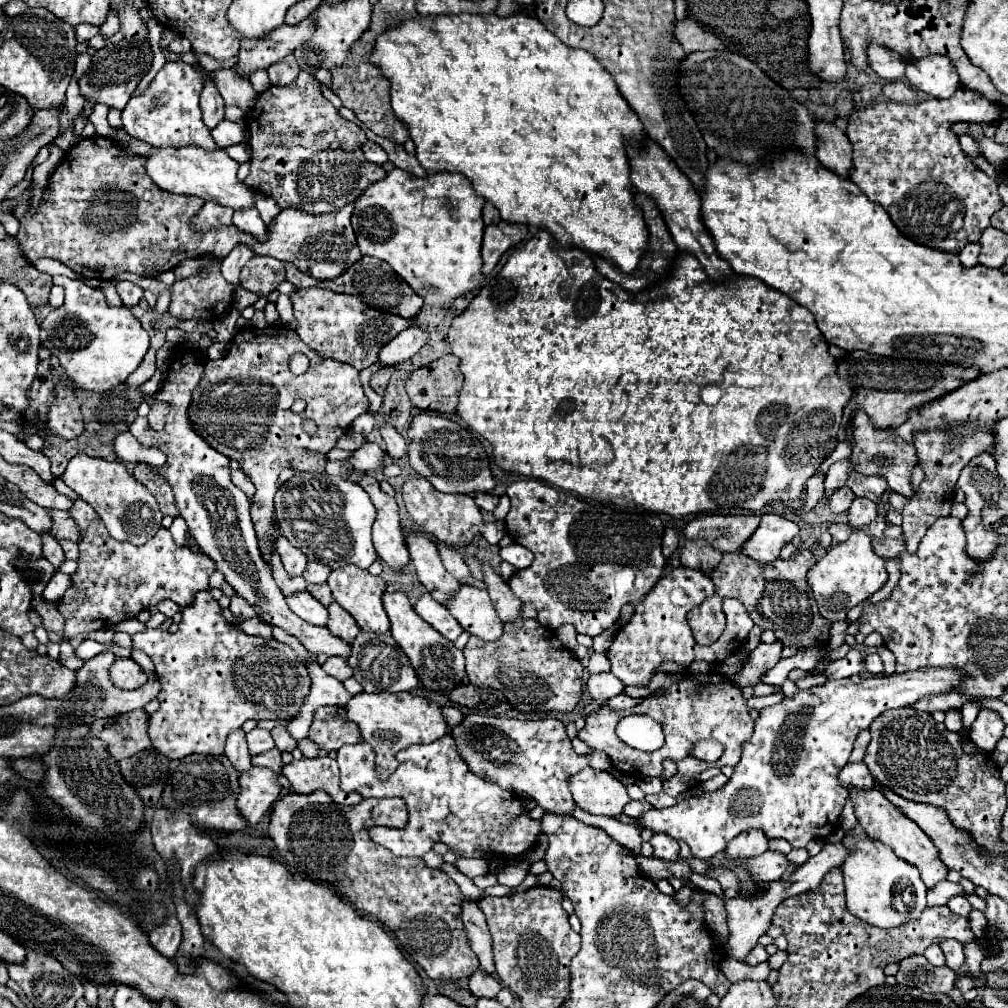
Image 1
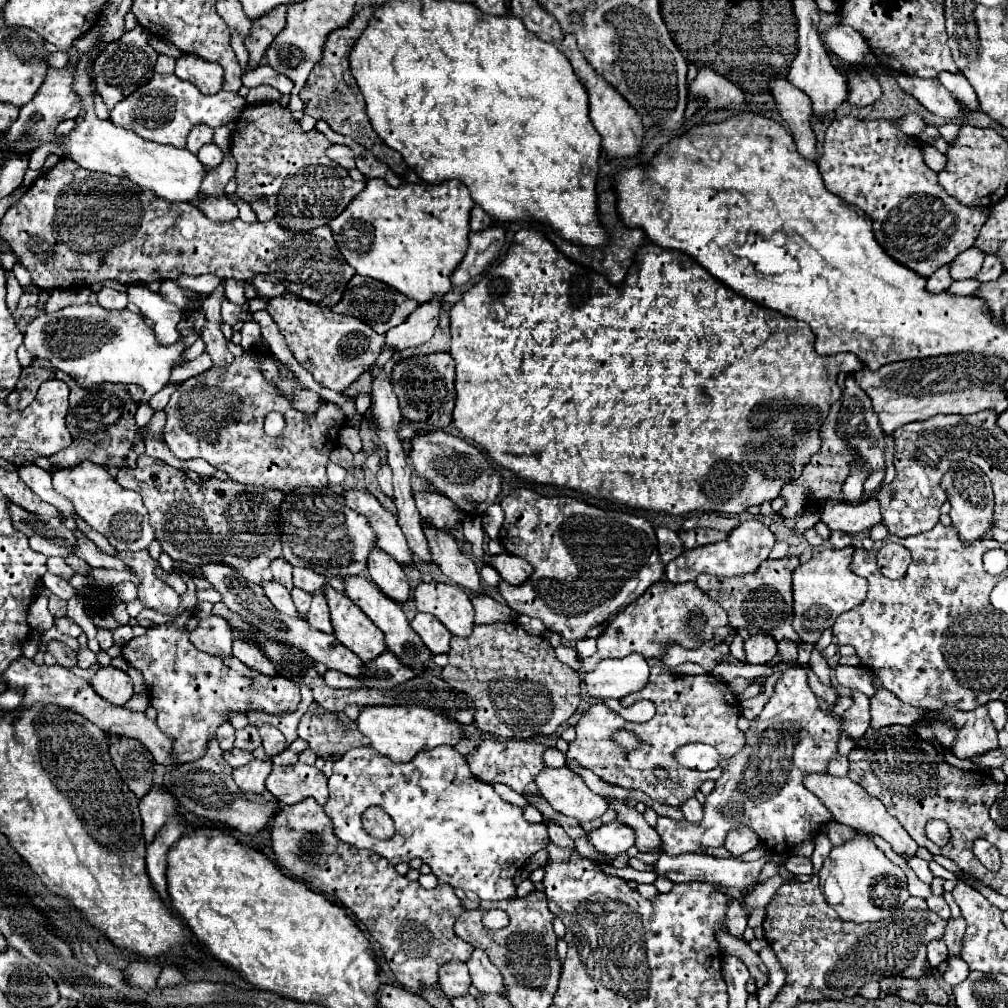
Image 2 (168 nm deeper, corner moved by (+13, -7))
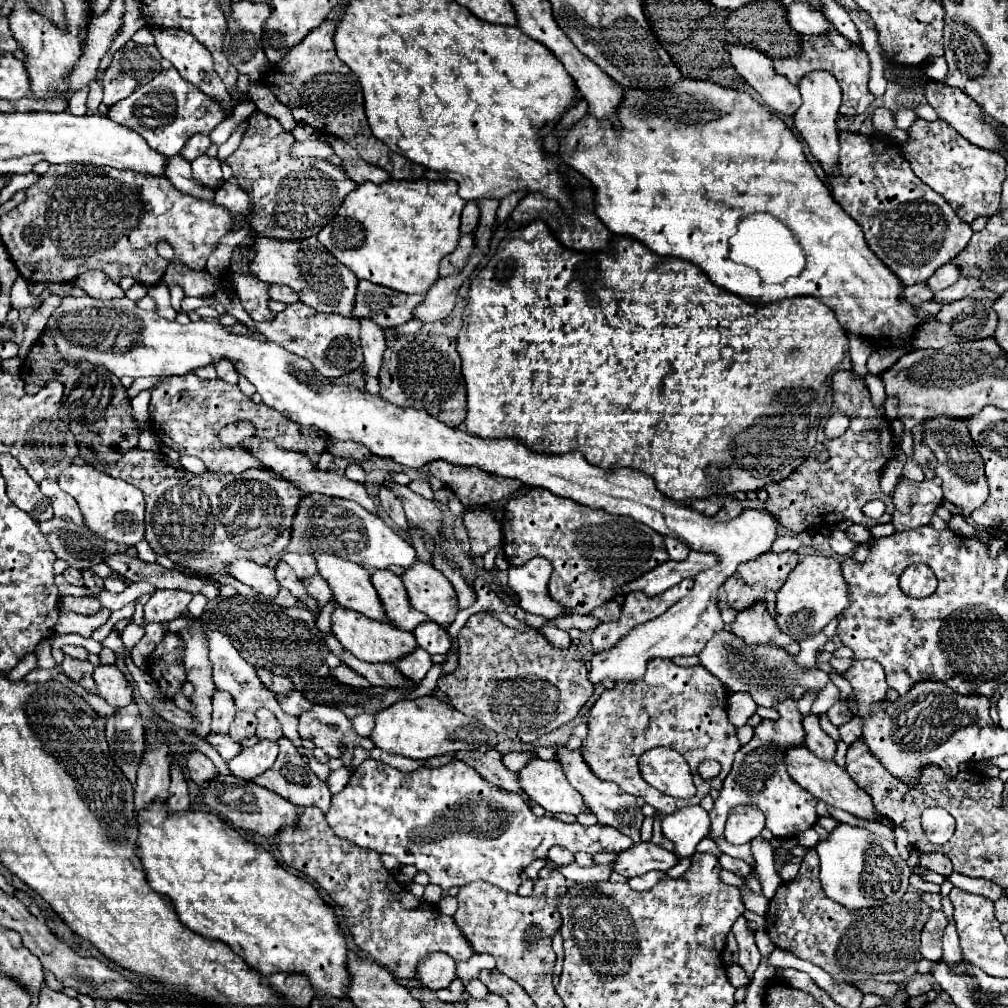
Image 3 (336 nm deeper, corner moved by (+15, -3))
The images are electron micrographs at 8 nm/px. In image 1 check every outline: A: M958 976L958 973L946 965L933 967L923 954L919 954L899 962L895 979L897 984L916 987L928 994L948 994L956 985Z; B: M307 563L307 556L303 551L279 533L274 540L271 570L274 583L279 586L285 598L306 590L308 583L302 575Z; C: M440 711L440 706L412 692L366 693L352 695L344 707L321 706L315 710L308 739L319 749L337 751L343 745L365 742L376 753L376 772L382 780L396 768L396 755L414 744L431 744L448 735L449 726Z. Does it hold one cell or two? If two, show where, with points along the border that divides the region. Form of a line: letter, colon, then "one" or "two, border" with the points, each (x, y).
A: one
B: two, border (273, 548), (283, 567), (291, 574), (301, 576)
C: two, border (344, 707), (347, 716), (356, 724), (363, 741)

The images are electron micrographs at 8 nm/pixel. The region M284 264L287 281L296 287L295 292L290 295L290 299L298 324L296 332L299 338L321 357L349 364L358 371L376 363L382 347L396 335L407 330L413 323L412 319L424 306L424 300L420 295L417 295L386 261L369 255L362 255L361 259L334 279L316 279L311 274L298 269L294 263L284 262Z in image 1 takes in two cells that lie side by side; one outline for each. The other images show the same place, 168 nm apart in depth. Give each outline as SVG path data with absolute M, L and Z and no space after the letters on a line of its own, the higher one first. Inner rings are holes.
M362 255L361 259L353 263L351 267L343 271L341 275L334 277L334 279L316 279L311 274L304 273L294 263L284 262L286 279L291 282L296 289L319 287L322 289L329 289L347 295L357 297L359 300L366 303L368 307L373 307L378 311L386 311L389 314L404 317L404 319L412 320L419 314L424 306L424 300L417 295L411 287L405 282L400 275L395 273L395 270L387 264L386 261L376 259L369 255Z
M319 287L296 289L290 299L299 338L321 357L349 364L358 371L376 363L382 347L413 323L404 317L368 307L355 296Z

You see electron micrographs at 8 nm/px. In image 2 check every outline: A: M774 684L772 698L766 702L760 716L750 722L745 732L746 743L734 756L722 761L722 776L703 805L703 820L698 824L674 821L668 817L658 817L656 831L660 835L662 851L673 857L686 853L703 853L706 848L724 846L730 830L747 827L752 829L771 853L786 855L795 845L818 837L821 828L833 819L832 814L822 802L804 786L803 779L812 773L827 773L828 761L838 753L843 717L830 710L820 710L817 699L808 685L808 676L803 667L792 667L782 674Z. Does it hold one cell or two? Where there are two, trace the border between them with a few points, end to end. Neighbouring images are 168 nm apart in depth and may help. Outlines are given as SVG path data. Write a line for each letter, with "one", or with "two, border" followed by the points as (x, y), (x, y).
A: one

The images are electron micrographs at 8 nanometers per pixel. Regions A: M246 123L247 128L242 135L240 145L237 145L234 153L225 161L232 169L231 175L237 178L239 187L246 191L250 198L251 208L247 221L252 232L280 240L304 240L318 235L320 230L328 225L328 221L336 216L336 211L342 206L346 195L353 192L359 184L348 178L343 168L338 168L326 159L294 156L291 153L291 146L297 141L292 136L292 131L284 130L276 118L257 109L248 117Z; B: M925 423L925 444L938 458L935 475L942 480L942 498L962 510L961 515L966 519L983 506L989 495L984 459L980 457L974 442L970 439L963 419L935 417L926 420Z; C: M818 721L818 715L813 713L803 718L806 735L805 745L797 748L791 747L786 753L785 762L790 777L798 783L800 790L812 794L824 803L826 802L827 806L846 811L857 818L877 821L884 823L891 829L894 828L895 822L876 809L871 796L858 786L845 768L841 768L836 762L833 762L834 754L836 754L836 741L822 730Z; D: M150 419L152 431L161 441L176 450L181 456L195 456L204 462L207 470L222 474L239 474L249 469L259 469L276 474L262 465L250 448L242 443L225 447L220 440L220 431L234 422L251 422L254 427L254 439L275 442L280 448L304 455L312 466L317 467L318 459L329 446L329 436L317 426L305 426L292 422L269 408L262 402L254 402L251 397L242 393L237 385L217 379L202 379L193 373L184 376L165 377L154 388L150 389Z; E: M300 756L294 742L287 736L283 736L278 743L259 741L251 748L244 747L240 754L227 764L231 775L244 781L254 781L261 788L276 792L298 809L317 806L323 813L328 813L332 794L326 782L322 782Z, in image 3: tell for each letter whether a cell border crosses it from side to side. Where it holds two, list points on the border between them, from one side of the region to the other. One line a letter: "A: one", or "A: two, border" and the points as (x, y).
A: one
B: one
C: two, border (805, 744), (820, 759), (832, 761)
D: one
E: two, border (278, 743), (278, 753), (272, 765), (253, 780)

